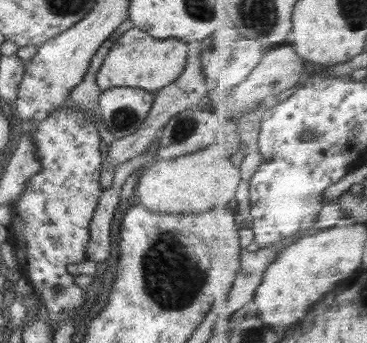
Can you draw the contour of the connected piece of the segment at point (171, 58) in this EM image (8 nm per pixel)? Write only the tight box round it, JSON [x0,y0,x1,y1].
[96,28,192,93]

